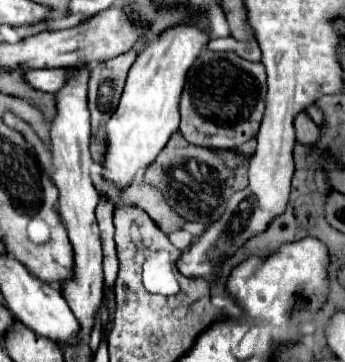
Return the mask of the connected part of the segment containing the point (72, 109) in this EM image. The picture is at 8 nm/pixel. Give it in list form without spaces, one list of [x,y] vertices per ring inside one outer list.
[[[78,66],[78,72],[66,82],[62,92],[56,92],[56,104],[58,104],[58,116],[52,120],[52,162],[56,166],[54,182],[60,190],[60,204],[58,212],[64,218],[70,242],[74,246],[74,278],[72,282],[66,282],[62,288],[62,294],[72,308],[74,316],[80,322],[80,334],[78,340],[84,340],[90,336],[92,324],[94,324],[94,312],[100,306],[102,300],[102,248],[100,248],[100,236],[98,236],[98,224],[94,216],[94,208],[98,204],[98,192],[90,178],[90,112],[86,104],[86,84],[88,84],[88,68]]]

